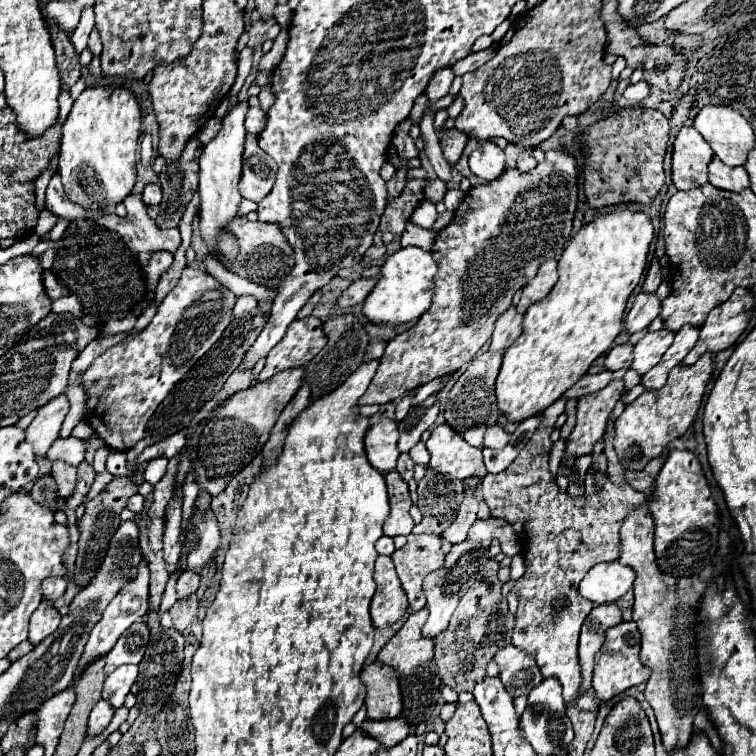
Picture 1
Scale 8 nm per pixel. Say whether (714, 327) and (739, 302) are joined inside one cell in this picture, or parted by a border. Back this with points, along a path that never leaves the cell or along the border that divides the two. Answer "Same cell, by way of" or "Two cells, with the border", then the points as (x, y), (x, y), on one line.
Same cell, by way of (722, 321)

